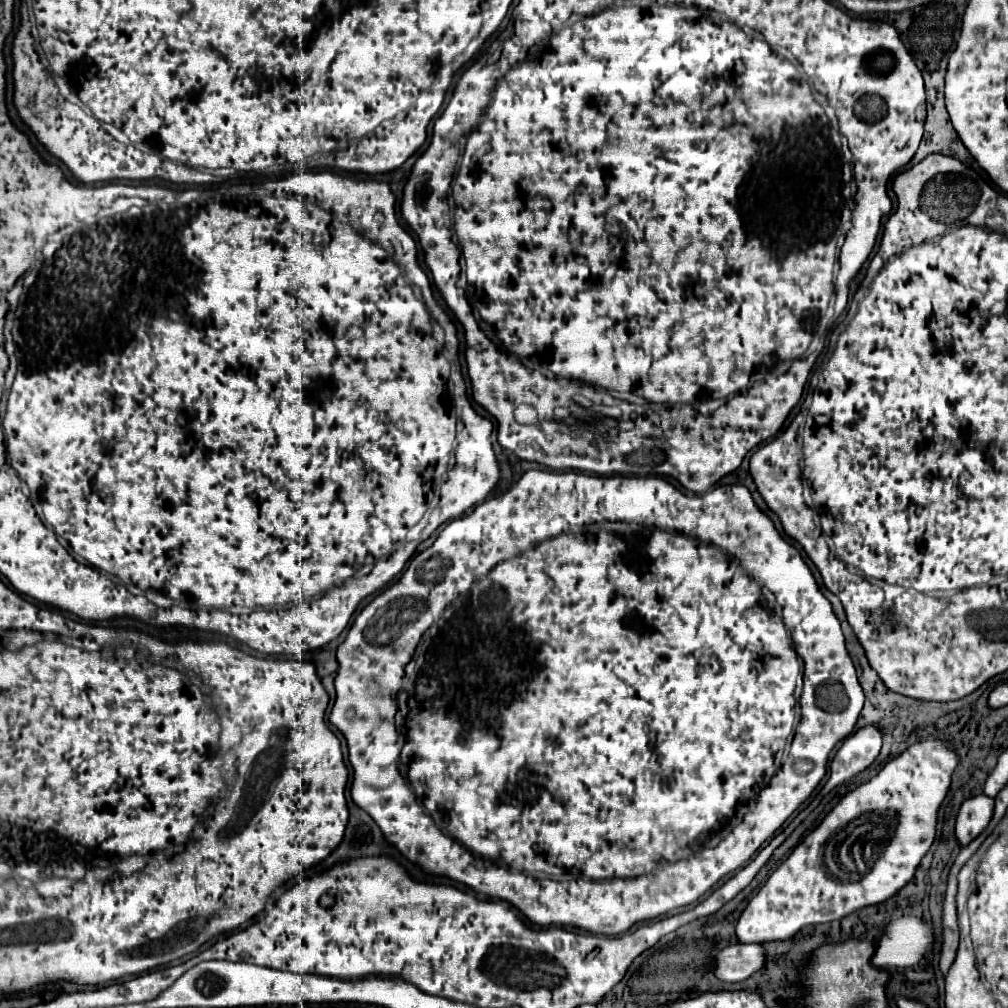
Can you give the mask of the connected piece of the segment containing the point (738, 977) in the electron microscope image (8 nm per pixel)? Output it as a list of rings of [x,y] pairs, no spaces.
[[[761,944],[725,946],[715,956],[715,976],[723,982],[743,982],[763,968],[765,950]]]

